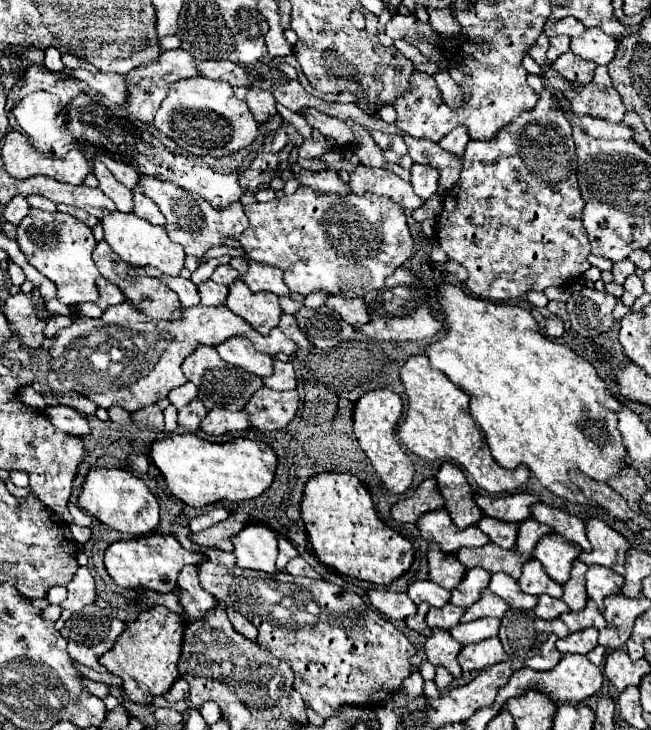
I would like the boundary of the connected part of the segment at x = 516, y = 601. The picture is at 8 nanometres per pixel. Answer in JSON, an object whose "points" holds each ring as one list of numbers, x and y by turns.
{"points":[[495,573,491,577,491,583,489,583,489,589,499,595,501,599,509,601,509,605,513,605,513,609,521,609,521,611,527,611,527,609,533,609,537,605,537,597,533,595,527,595,519,589,517,581,513,577,509,577,507,573]]}

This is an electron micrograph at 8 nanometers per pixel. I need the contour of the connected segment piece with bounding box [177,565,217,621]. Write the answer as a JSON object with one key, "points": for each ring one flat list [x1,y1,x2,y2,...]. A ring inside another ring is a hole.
{"points":[[195,565,179,573,177,587,179,587,179,603,185,609,185,615,189,621,197,621,205,617,205,613,217,607,217,599,199,585,199,575]]}

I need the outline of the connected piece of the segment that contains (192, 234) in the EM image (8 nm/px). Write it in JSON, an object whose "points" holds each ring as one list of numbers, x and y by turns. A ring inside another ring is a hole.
{"points":[[143,175,137,185,143,189,143,193,161,209,161,213,165,215,167,219,167,235,171,237,171,241,179,243,187,255,193,255,193,257,203,257,209,247,217,247,223,243,225,237,235,237,239,239,241,233,247,229,249,221,243,213,243,205,241,201,235,201,231,203,227,209,213,209,203,197,199,195,193,195,191,191,185,191,181,187,173,187,171,183,165,183,157,177,147,177]]}

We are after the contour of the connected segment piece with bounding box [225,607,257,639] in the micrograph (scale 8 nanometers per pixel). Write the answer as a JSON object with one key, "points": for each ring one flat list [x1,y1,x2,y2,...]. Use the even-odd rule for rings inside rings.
{"points":[[225,609,227,611,227,617,229,617,229,621,233,623,233,627,237,629,237,633,241,633,241,635,245,635,245,637,249,637,249,639,255,639,257,637,257,629,251,625,251,621,247,621,241,613,237,613,235,609]]}

